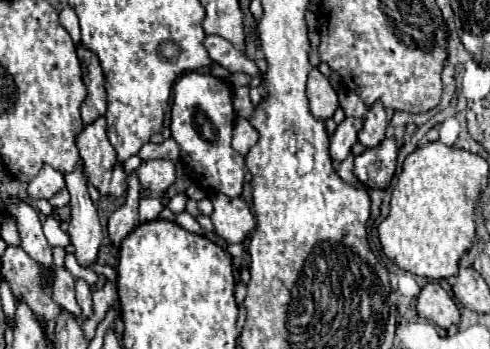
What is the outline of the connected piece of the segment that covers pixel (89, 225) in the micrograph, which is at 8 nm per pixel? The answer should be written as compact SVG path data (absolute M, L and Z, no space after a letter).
M77 164L75 172L65 174L67 190L71 194L71 218L67 234L71 238L71 246L75 248L75 258L79 266L89 268L97 262L99 246L103 240L97 206L91 202L87 192L87 178L83 174L81 164Z

